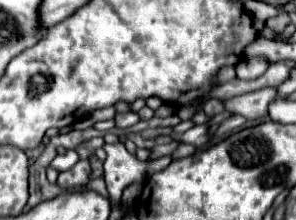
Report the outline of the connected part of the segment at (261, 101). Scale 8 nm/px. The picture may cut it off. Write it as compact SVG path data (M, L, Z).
M262 88L244 96L224 101L225 109L242 114L246 120L262 120L268 116L268 104L276 96L276 88Z

